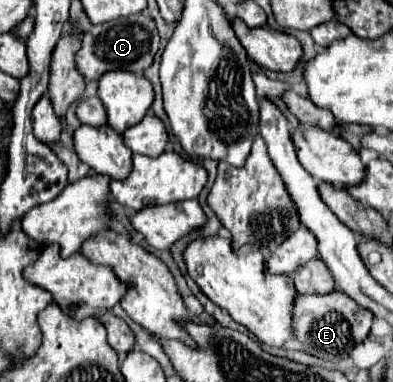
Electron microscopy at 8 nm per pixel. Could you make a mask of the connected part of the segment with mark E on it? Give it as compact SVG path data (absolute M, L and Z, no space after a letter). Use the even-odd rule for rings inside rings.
M327 293L327 295L299 295L293 303L293 335L301 343L301 349L309 355L315 355L325 361L339 361L351 353L351 349L367 339L371 329L373 313L357 305L345 293Z

